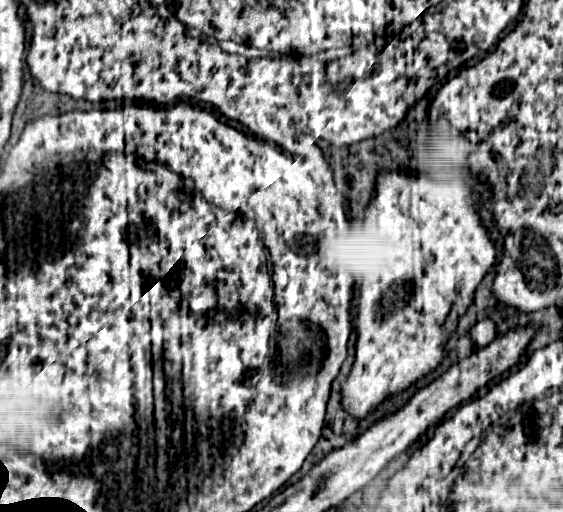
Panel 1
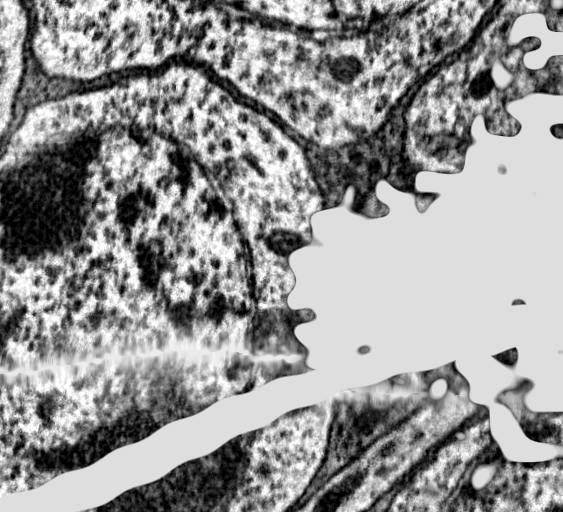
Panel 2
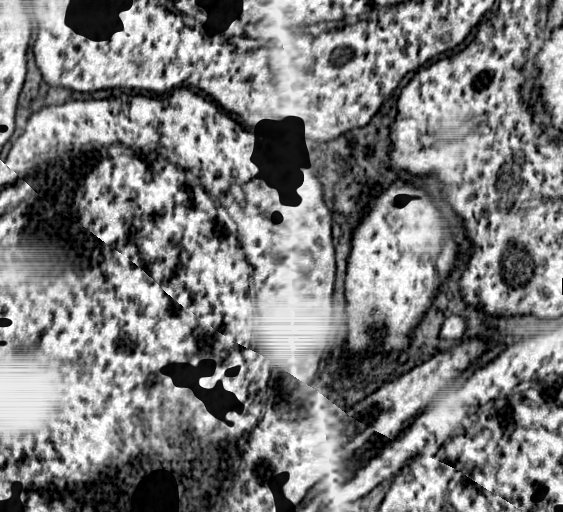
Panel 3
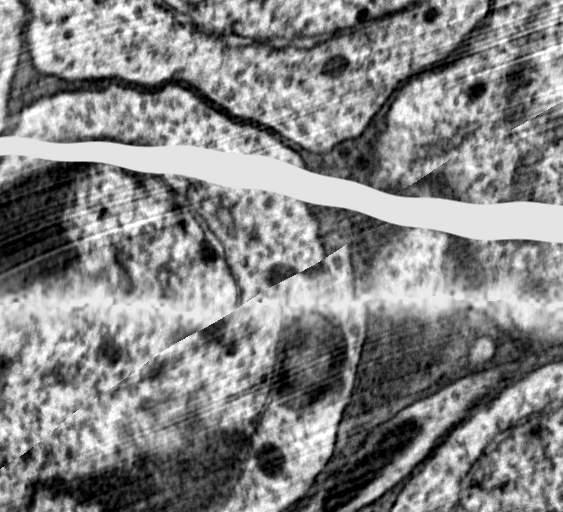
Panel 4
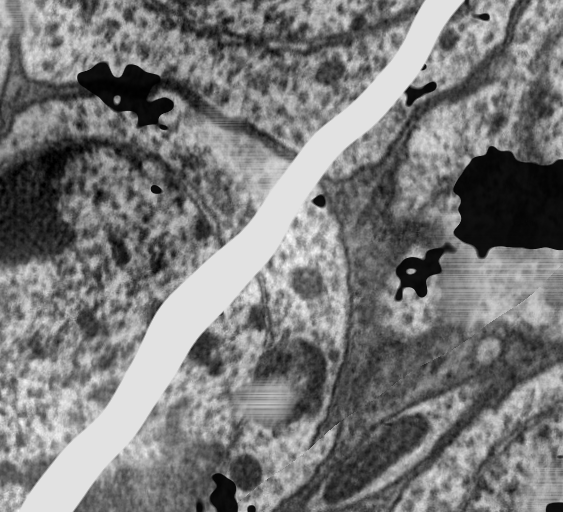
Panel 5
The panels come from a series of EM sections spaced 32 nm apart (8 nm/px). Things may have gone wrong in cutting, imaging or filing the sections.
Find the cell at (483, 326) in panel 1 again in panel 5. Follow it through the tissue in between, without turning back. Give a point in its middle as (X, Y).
(488, 350)

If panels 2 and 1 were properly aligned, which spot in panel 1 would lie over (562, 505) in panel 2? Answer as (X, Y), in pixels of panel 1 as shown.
(560, 485)

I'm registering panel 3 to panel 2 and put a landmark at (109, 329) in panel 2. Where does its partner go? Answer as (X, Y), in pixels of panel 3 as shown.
(132, 354)

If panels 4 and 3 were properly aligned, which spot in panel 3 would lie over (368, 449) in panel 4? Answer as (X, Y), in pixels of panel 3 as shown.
(357, 444)

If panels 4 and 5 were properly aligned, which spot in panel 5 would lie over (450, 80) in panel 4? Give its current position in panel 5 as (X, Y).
(471, 109)

